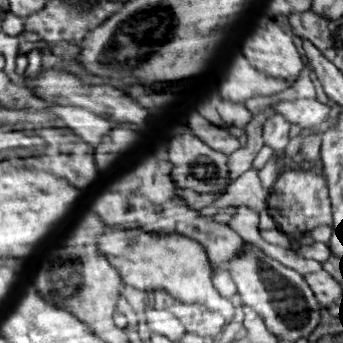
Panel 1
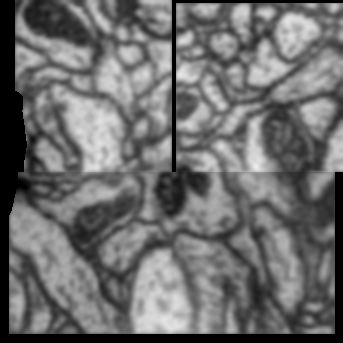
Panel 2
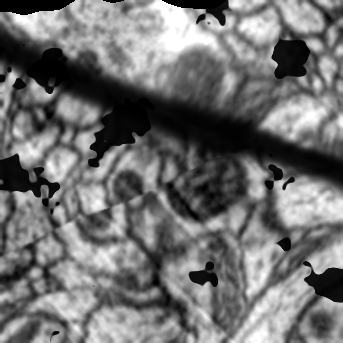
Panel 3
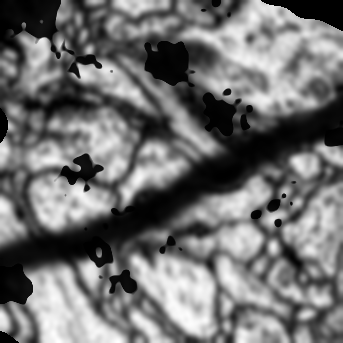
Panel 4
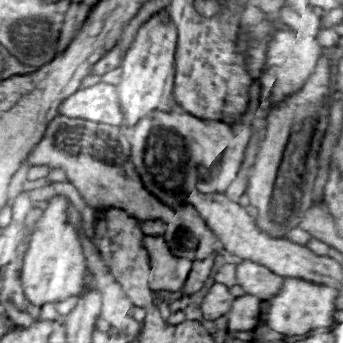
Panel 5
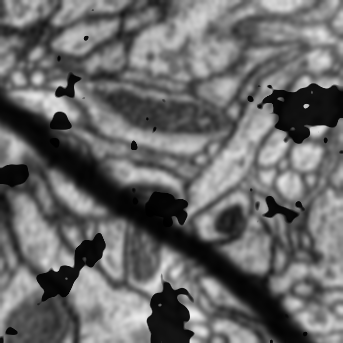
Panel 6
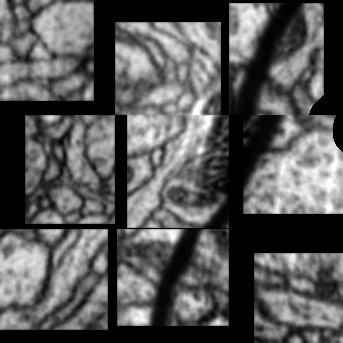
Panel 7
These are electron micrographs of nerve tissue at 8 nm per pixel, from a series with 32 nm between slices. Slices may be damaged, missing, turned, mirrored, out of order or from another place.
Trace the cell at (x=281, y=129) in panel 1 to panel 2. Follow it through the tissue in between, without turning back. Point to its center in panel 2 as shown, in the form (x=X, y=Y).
(x=224, y=44)

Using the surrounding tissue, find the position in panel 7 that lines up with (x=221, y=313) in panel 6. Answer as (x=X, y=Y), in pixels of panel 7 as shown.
(x=138, y=37)

